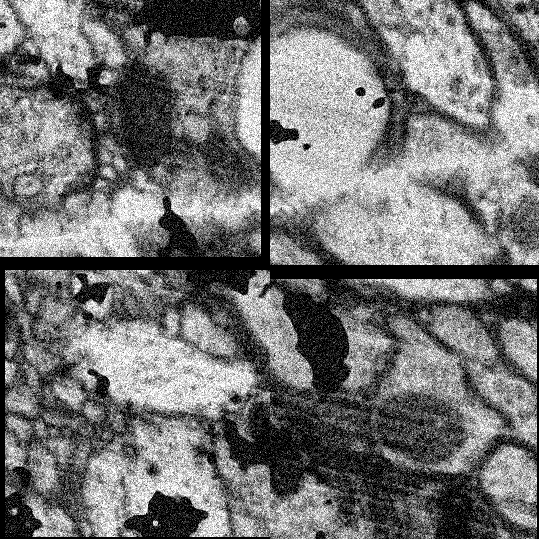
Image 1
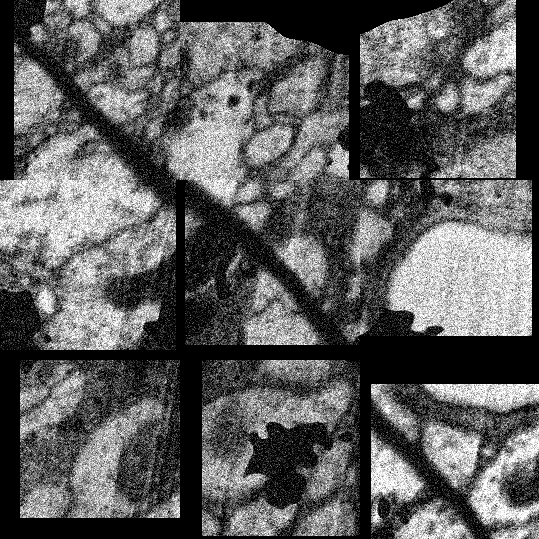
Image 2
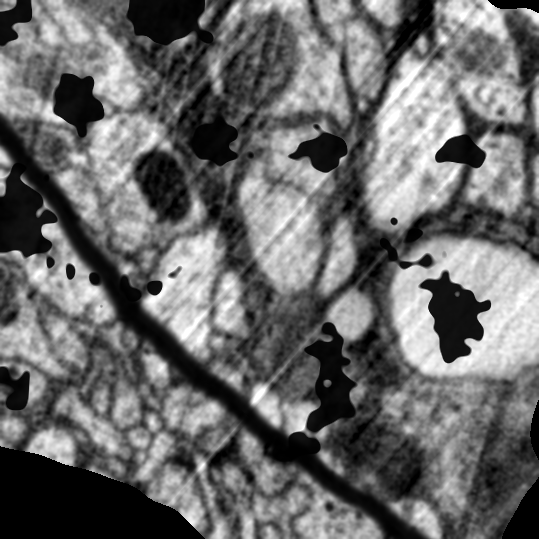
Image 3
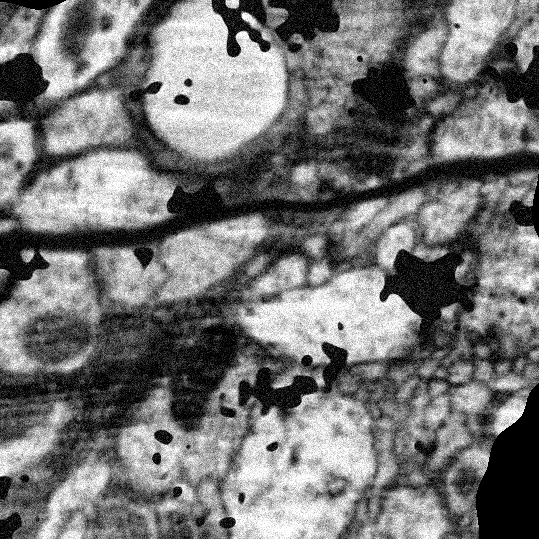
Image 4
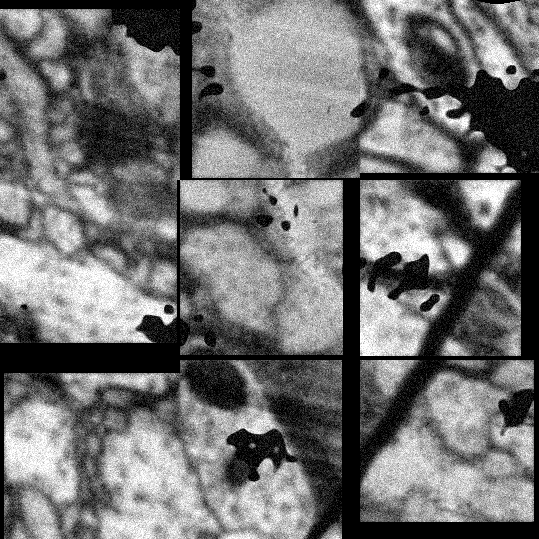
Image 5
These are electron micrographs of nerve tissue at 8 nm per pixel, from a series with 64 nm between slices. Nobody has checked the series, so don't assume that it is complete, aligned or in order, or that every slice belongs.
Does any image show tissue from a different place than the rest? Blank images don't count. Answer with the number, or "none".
none

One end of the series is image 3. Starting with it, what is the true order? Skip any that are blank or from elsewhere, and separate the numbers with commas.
3, 1, 4, 2, 5

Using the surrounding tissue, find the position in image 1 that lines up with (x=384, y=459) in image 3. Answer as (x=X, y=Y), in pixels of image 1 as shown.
(x=146, y=111)

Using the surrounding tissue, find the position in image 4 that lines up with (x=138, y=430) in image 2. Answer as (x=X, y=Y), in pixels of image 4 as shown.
(x=44, y=422)

